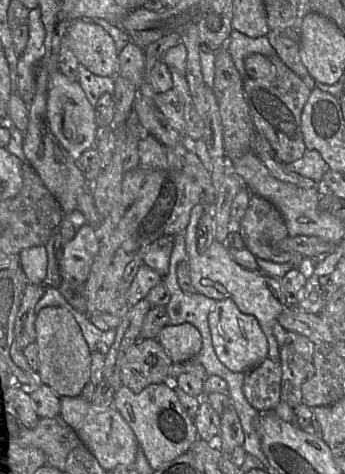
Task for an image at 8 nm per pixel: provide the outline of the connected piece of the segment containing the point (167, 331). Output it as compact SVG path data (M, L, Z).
M191 323L168 324L159 332L157 340L177 363L196 359L202 348L202 336Z

